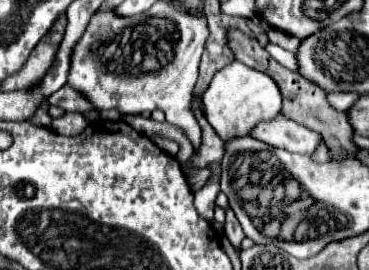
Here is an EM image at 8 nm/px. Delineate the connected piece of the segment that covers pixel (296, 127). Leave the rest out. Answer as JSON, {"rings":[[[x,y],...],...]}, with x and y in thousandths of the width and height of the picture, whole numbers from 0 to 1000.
{"rings":[[[751,422],[745,437],[707,452],[675,489],[675,504],[805,570],[848,570],[848,556],[870,526],[870,504],[859,504],[859,489],[772,437],[767,422]]]}

